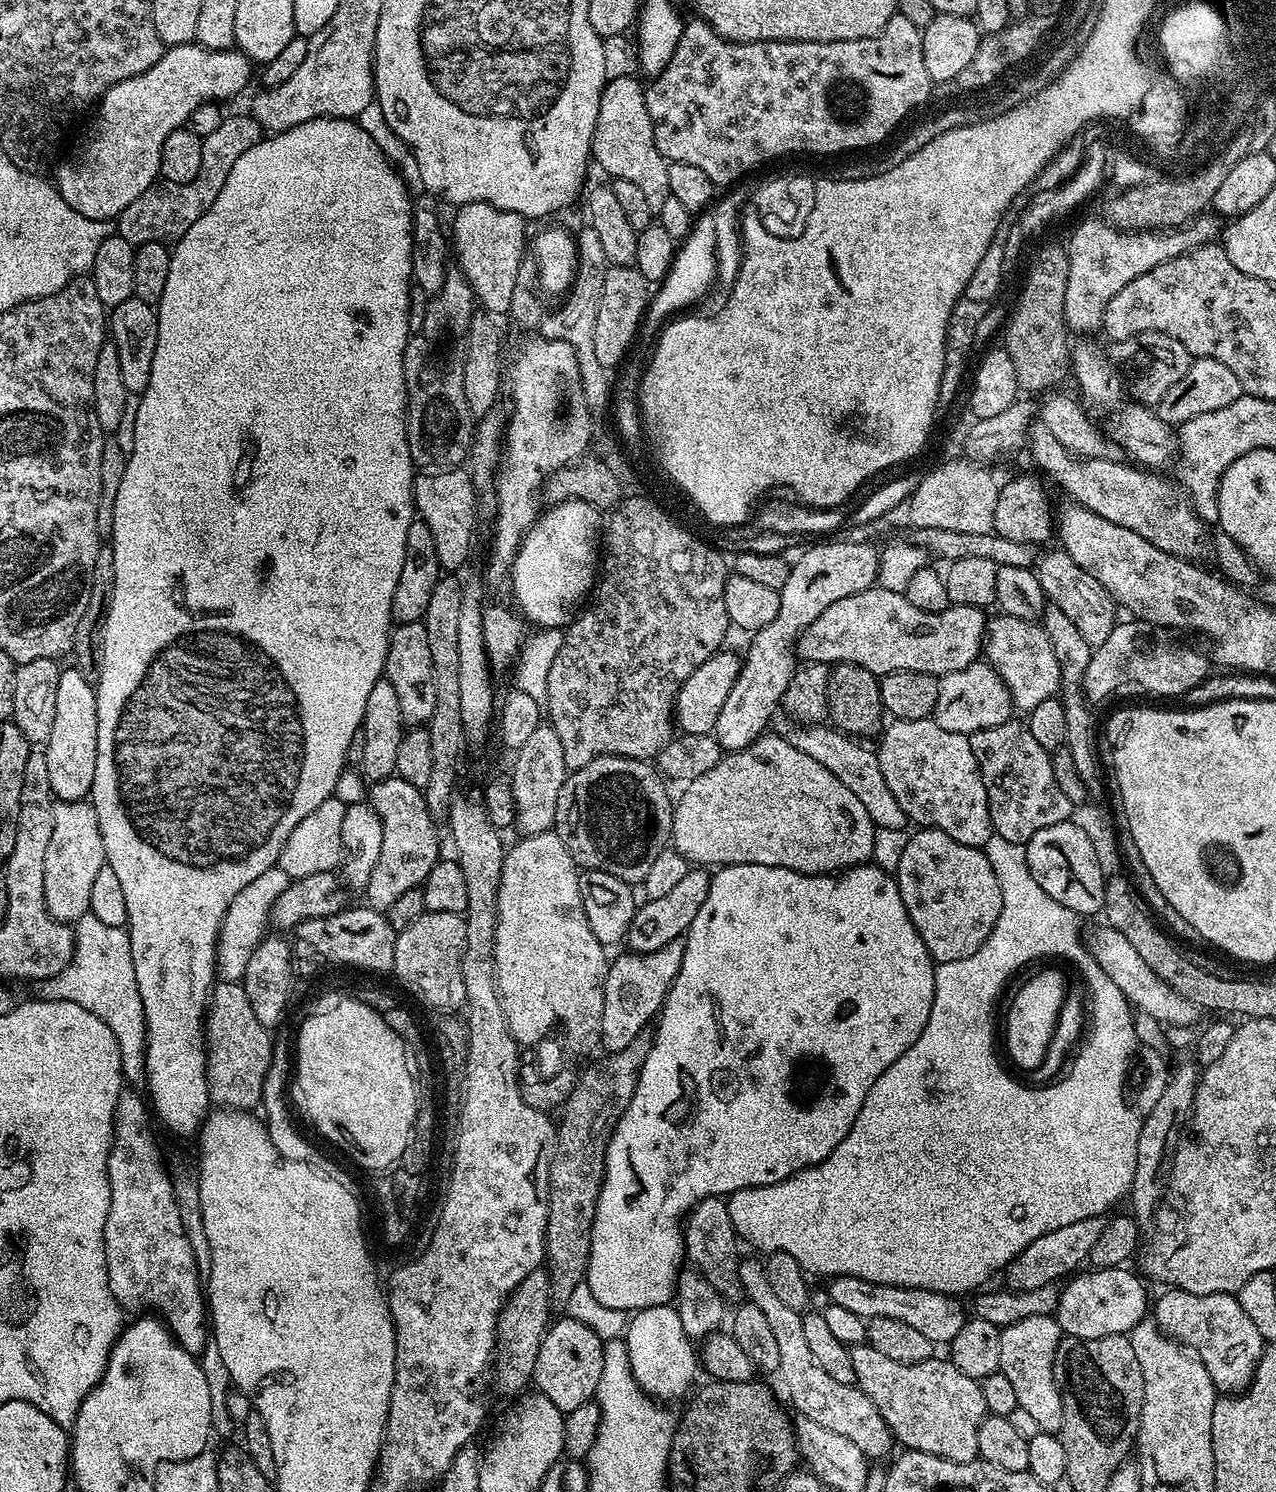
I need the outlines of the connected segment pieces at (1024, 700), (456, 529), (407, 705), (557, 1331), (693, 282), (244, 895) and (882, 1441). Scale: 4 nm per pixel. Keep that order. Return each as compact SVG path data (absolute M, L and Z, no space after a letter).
M1003 614L997 617L996 621L993 619L988 625L983 655L987 663L991 664L994 671L1006 682L1013 705L1019 711L1021 708L1021 713L1027 714L1034 706L1038 706L1038 702L1046 702L1046 698L1059 693L1058 658L1054 656L1054 646L1050 646L1050 638L1043 623Z
M463 467L432 470L420 474L412 481L414 508L419 519L430 526L434 546L438 549L438 562L445 573L452 574L468 560L472 552L472 539L476 536L476 499L478 493L472 474Z
M415 620L393 627L392 635L388 638L384 676L394 686L405 725L427 725L430 714L434 714L437 696L434 686L434 661L430 655L430 641L426 639L426 626L423 622Z
M558 1320L548 1325L548 1332L538 1350L538 1362L534 1362L532 1380L535 1391L550 1398L550 1402L554 1402L560 1412L567 1414L570 1410L578 1410L578 1406L589 1403L595 1397L598 1382L602 1378L605 1341L600 1340L594 1330L576 1320Z
M704 212L693 223L691 234L677 249L677 254L666 279L653 293L645 312L639 335L643 340L653 341L663 329L665 322L676 313L675 310L690 304L695 305L708 292L716 275L716 216Z
M277 866L266 870L266 874L260 875L259 878L254 878L250 886L238 890L234 902L230 902L226 910L220 927L220 937L216 943L216 966L221 981L230 984L239 984L243 981L246 966L250 963L250 954L264 939L270 926L272 909L280 901L280 895L288 889L289 883L290 878L286 870Z
M741 1259L740 1281L744 1287L744 1296L758 1310L762 1310L766 1322L770 1326L770 1331L774 1334L774 1342L778 1345L778 1366L780 1371L778 1379L784 1383L784 1388L788 1391L788 1396L792 1399L792 1404L797 1408L796 1412L801 1416L810 1418L813 1422L818 1422L827 1430L832 1430L837 1434L842 1434L845 1438L850 1438L859 1450L862 1450L868 1458L874 1456L884 1456L894 1445L894 1437L891 1428L878 1414L874 1402L866 1398L866 1394L855 1384L843 1384L836 1379L830 1378L826 1370L814 1359L814 1354L810 1350L805 1337L801 1313L790 1310L790 1306L784 1305L776 1297L774 1289L770 1287L770 1282L766 1278L766 1270L763 1263L758 1259Z

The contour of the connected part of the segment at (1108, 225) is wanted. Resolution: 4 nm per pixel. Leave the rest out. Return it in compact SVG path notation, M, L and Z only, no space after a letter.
M1201 214L1183 228L1167 230L1125 230L1107 219L1084 220L1066 241L1070 278L1066 278L1066 322L1069 333L1092 332L1104 322L1104 311L1110 306L1110 298L1122 290L1134 278L1154 270L1167 260L1194 251L1203 244L1211 244L1221 235L1222 224L1215 215Z

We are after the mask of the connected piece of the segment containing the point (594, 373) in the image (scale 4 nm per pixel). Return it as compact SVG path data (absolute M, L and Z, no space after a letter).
M584 226L580 234L578 233L576 248L579 256L575 276L571 288L563 297L564 305L557 312L550 313L549 311L543 317L538 332L547 340L561 340L562 342L570 342L570 346L574 346L578 358L584 401L589 408L599 410L608 400L609 373L594 355L594 318L598 314L598 298L602 298L602 282L606 278L610 265L602 250L602 241L599 240L598 233L591 226Z

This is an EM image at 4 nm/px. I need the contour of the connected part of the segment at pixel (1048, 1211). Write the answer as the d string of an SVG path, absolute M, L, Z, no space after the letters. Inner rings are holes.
M992 835L983 847L988 855L990 866L994 866L994 874L998 874L998 882L1002 886L1002 914L998 914L998 922L994 922L994 930L990 930L990 938L970 954L970 958L958 958L958 962L936 964L934 974L934 1006L930 1006L930 1018L926 1022L926 1030L918 1034L918 1042L898 1058L885 1072L878 1082L870 1086L870 1094L866 1094L866 1102L862 1102L862 1110L858 1110L858 1118L854 1118L854 1126L838 1146L821 1164L812 1168L803 1168L790 1178L773 1184L763 1184L757 1188L743 1188L727 1197L730 1222L734 1222L734 1230L741 1241L749 1240L761 1254L770 1252L785 1252L790 1254L804 1267L805 1273L813 1277L853 1276L866 1278L866 1282L893 1284L903 1288L929 1288L931 1292L975 1293L983 1289L988 1276L999 1273L1034 1238L1042 1238L1042 1234L1050 1234L1050 1230L1058 1230L1062 1226L1070 1226L1070 1222L1082 1222L1082 1218L1104 1216L1107 1208L1112 1208L1120 1199L1129 1195L1134 1166L1138 1162L1138 1134L1140 1133L1141 1117L1131 1103L1124 1101L1124 1075L1128 1072L1128 1059L1132 1056L1132 1047L1137 1047L1135 1028L1132 1025L1133 1009L1106 974L1102 966L1088 952L1082 939L1082 920L1075 912L1066 906L1054 902L1034 882L1034 874L1030 874L1026 862L1024 845L1008 842L1005 838ZM1040 954L1040 958L1074 958L1084 968L1090 978L1092 988L1096 988L1096 1030L1092 1034L1090 1044L1082 1050L1076 1066L1020 1066L1016 1056L1010 1050L1010 1042L1002 1028L1002 1020L992 1010L994 996L998 996L1002 982L1012 972L1014 966L1024 962L1026 958Z

